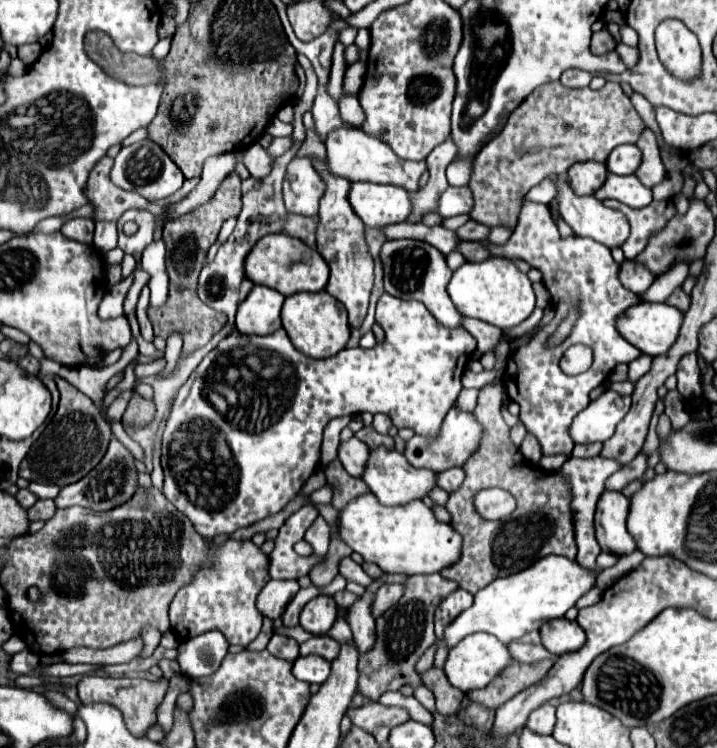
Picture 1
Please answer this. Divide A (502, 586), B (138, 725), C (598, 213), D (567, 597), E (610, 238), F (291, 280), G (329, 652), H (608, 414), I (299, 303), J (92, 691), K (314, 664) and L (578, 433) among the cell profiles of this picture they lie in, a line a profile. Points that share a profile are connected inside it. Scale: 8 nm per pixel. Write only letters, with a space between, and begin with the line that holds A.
A D
B J
C E
F
G
H L
I
K

